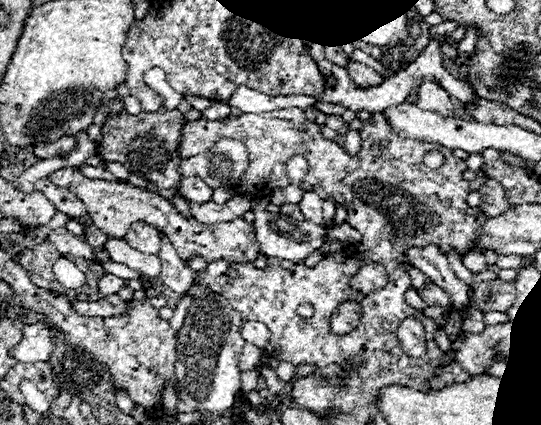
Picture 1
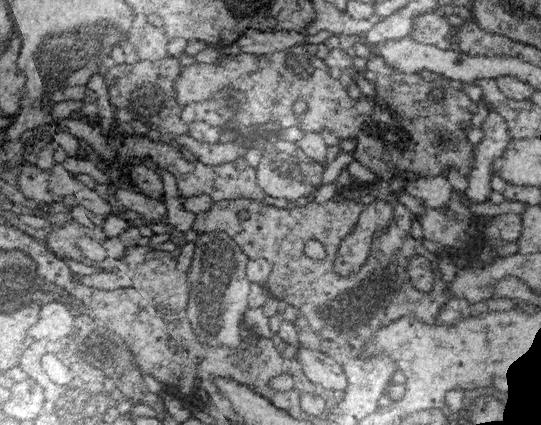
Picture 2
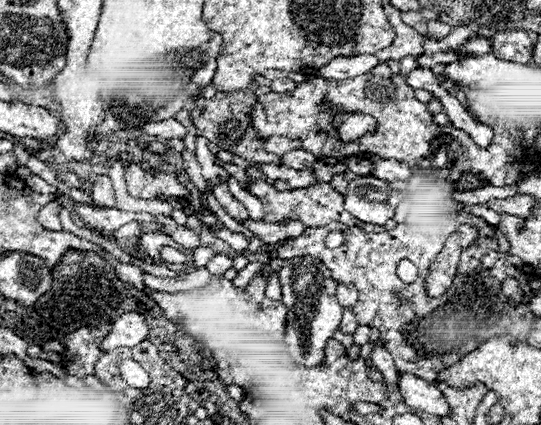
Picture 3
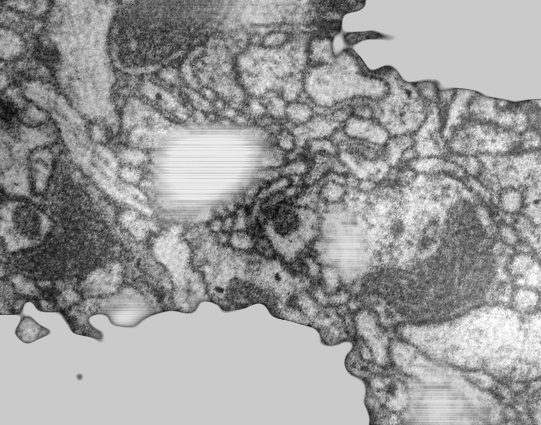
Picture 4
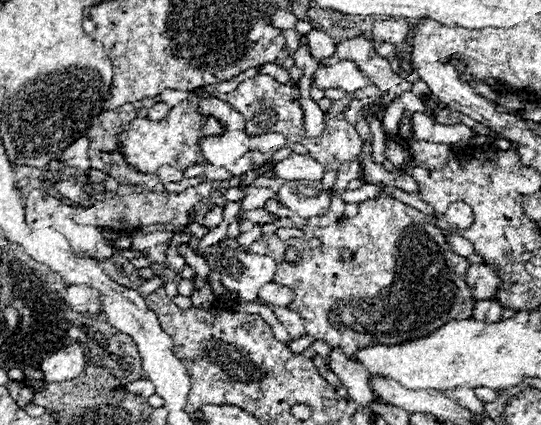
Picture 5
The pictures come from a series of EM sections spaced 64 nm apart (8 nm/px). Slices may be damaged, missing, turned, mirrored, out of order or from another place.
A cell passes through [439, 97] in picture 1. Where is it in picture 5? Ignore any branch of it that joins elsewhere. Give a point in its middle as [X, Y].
[393, 31]

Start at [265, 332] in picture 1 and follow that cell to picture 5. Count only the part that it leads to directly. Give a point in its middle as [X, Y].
[276, 294]

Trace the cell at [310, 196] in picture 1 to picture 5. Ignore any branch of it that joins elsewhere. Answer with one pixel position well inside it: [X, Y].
[297, 167]

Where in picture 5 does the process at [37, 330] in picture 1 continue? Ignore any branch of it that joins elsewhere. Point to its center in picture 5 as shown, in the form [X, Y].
[64, 365]

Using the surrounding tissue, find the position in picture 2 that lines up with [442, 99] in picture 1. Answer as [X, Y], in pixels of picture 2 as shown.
[442, 34]

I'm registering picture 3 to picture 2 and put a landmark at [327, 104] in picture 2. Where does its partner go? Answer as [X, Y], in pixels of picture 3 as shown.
[411, 126]

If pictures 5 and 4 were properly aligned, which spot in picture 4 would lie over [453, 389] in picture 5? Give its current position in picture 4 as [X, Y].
[477, 372]

